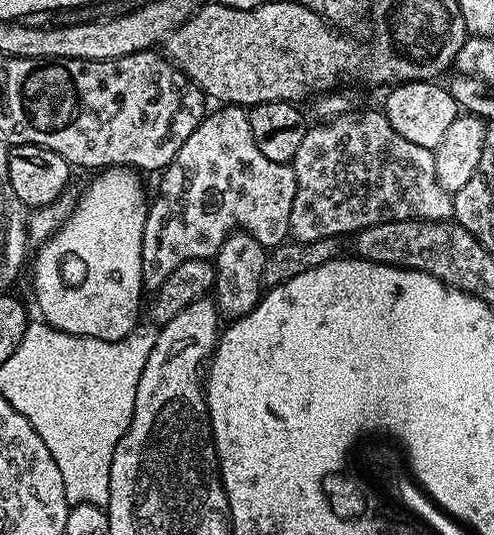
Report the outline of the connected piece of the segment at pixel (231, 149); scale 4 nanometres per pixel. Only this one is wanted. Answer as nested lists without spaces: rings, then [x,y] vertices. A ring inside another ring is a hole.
[[[223,104],[221,107],[218,107],[215,113],[207,112],[202,120],[199,121],[196,131],[192,131],[192,135],[188,135],[184,147],[180,147],[180,151],[176,151],[172,163],[161,170],[160,177],[162,177],[162,182],[158,185],[158,198],[155,201],[153,198],[149,202],[144,231],[142,232],[142,284],[147,290],[161,290],[163,283],[178,270],[180,263],[185,261],[210,261],[217,257],[218,249],[224,243],[224,239],[229,233],[238,230],[248,232],[254,236],[256,243],[267,247],[280,245],[290,237],[290,212],[292,211],[292,199],[296,199],[296,175],[290,165],[272,163],[272,159],[266,158],[260,152],[260,147],[256,143],[254,132],[252,131],[250,114],[241,105]]]

